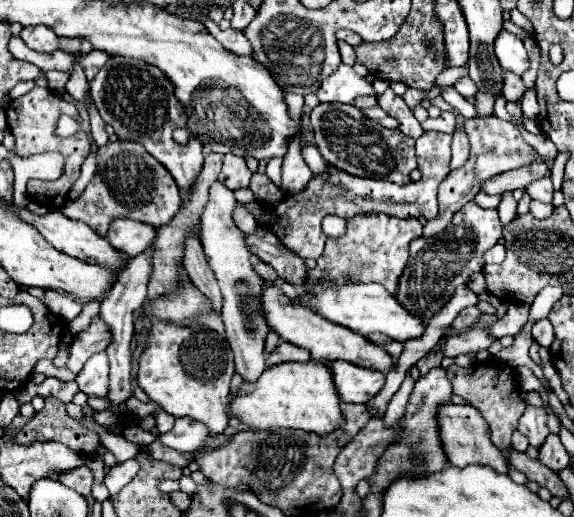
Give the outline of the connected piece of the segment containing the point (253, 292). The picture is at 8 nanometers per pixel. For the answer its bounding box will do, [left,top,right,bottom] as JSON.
[202,181,268,383]

